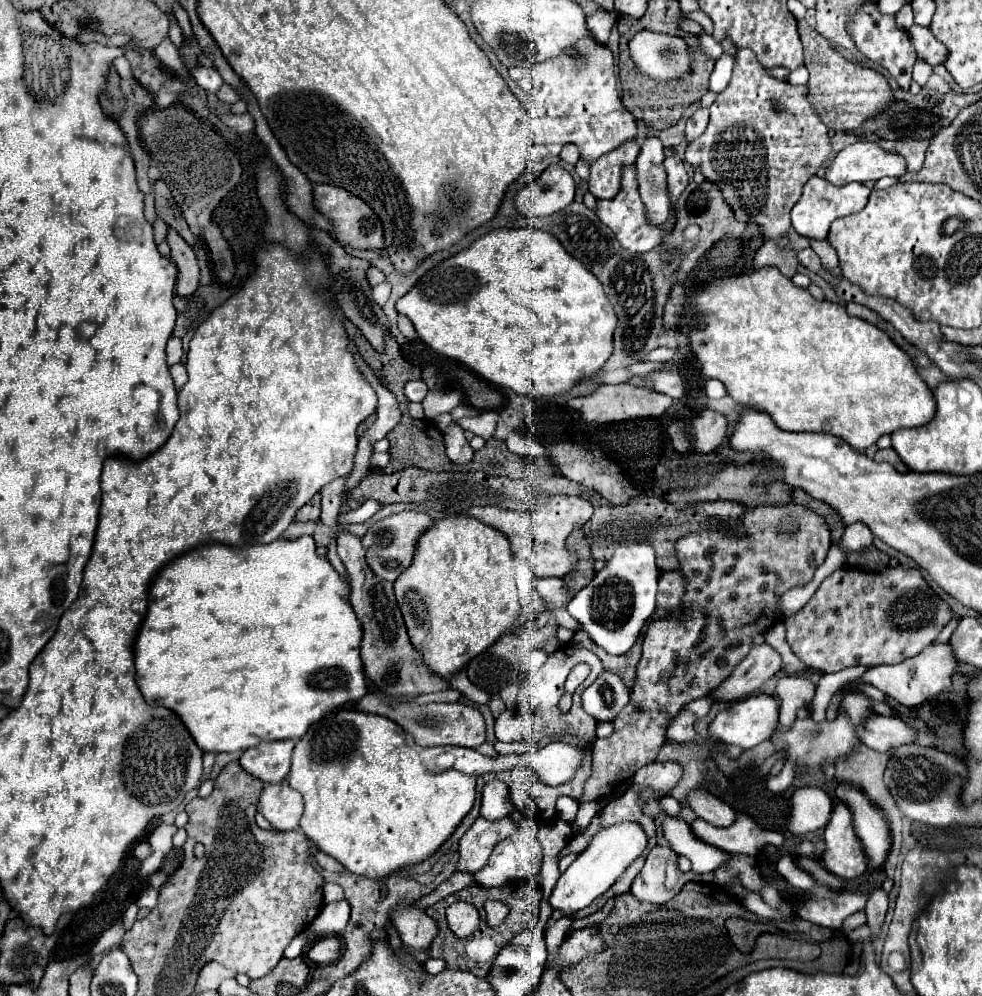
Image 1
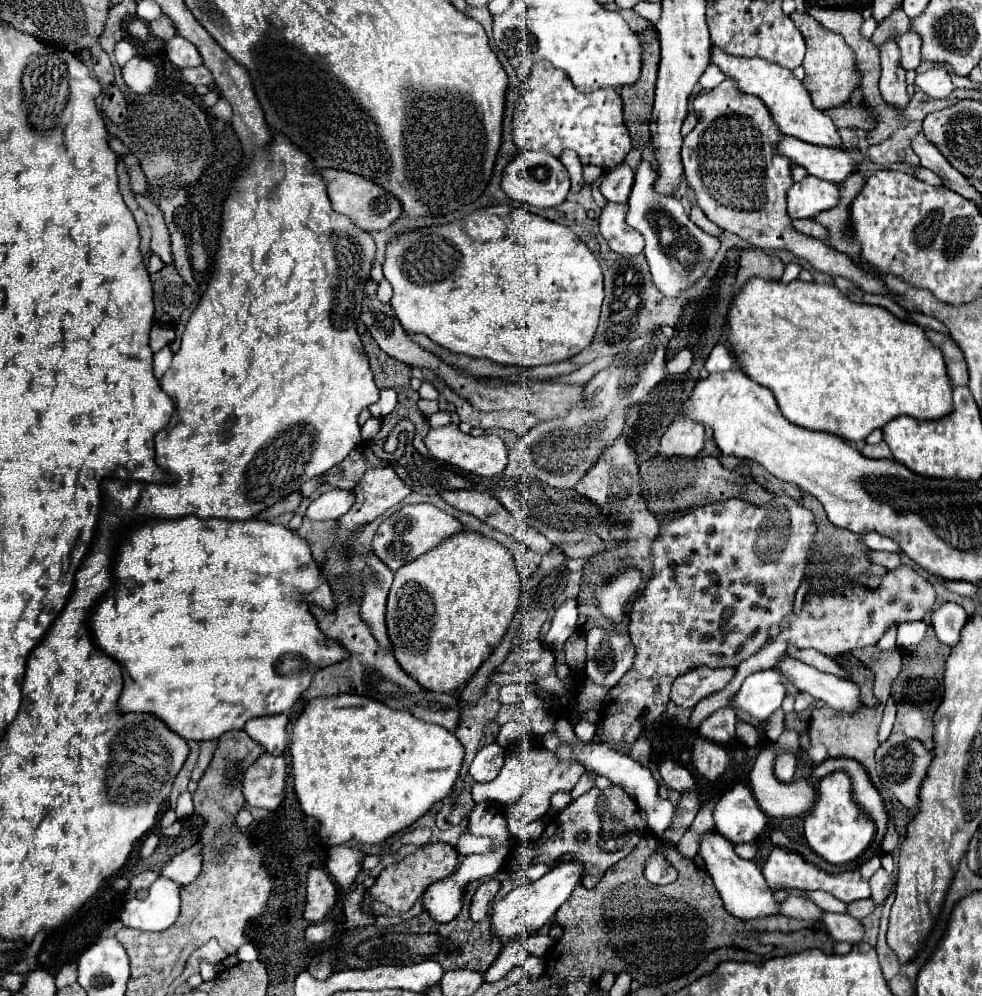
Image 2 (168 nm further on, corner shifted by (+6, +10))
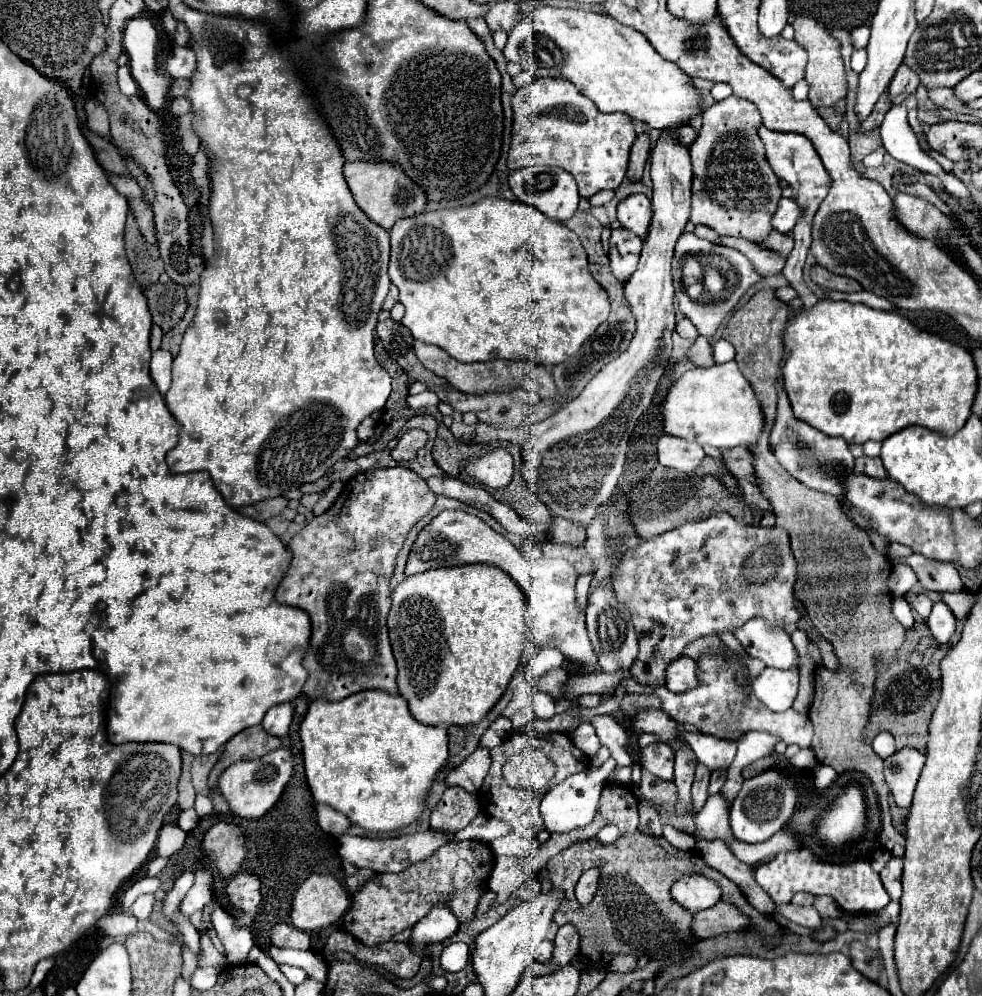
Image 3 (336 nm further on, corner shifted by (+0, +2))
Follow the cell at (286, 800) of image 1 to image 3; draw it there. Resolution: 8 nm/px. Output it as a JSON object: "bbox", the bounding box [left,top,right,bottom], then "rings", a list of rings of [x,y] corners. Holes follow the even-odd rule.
{"bbox":[218,749,292,819],"rings":[[[274,749],[252,761],[238,761],[226,767],[218,779],[218,793],[226,799],[230,811],[244,819],[262,817],[282,795],[292,777],[292,753],[288,749]]]}

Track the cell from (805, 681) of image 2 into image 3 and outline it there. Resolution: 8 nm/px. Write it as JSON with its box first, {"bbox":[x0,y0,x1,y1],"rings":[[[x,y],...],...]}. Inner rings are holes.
{"bbox":[734,617,798,667],"rings":[[[752,617],[746,625],[734,629],[736,639],[748,655],[762,659],[768,667],[798,667],[798,653],[784,629],[766,625],[762,617]]]}

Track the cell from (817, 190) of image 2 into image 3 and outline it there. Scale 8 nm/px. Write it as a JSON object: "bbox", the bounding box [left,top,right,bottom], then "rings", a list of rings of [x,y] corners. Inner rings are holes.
{"bbox":[772,197,800,233],"rings":[[[782,197],[782,199],[778,201],[778,209],[776,209],[774,217],[772,217],[774,229],[776,229],[778,233],[788,233],[790,229],[794,229],[796,221],[798,221],[798,217],[800,217],[798,211],[800,211],[800,209],[798,209],[796,199],[786,199],[786,197]]]}

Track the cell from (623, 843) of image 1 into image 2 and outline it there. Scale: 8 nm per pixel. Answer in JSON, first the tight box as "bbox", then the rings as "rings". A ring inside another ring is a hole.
{"bbox":[492,859,584,941],"rings":[[[572,859],[572,861],[566,861],[566,863],[554,865],[538,881],[522,885],[522,887],[516,887],[504,899],[500,899],[500,901],[494,903],[492,931],[502,941],[508,941],[508,939],[512,939],[512,937],[516,937],[520,933],[526,933],[526,931],[538,931],[548,919],[554,917],[554,913],[560,909],[560,905],[570,899],[572,891],[578,885],[582,885],[582,877],[584,877],[584,863]]]}

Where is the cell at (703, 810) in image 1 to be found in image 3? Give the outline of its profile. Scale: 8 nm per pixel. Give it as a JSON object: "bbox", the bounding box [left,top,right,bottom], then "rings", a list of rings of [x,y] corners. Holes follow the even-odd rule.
{"bbox":[640,743,674,781],"rings":[[[650,743],[640,749],[640,765],[666,781],[674,779],[674,751],[664,743]]]}

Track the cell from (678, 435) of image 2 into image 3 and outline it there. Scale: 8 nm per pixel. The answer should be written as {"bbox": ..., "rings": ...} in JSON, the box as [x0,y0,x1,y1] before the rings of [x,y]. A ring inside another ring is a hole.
{"bbox":[658,435,704,473],"rings":[[[662,435],[658,439],[658,463],[668,469],[692,473],[704,459],[704,449],[694,441]]]}

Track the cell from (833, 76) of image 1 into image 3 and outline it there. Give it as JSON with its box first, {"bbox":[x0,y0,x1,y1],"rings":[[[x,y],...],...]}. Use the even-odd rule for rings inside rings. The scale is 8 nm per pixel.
{"bbox":[792,15,848,109],"rings":[[[798,15],[792,23],[794,27],[794,41],[806,49],[808,53],[808,63],[806,63],[806,73],[804,79],[808,83],[808,99],[810,103],[818,109],[818,107],[830,107],[836,101],[844,99],[848,93],[846,87],[846,73],[844,73],[844,65],[842,65],[842,57],[840,57],[840,45],[838,41],[812,17],[806,15]]]}

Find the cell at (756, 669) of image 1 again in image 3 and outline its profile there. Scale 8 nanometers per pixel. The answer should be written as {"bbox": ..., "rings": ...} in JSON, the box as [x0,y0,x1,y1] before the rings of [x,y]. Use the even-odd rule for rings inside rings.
{"bbox":[666,657,698,693],"rings":[[[678,657],[666,667],[666,687],[672,693],[684,693],[686,689],[694,689],[698,685],[696,679],[696,661],[690,657]]]}

